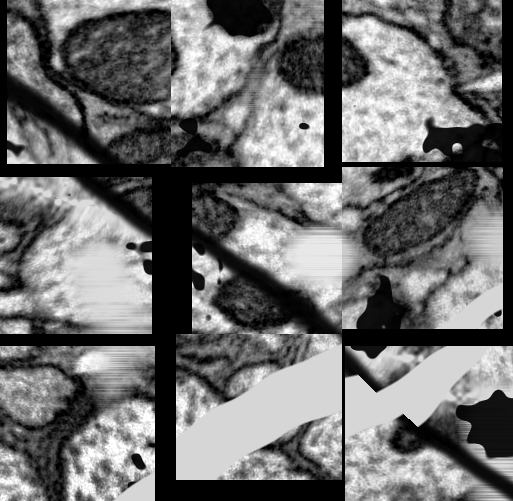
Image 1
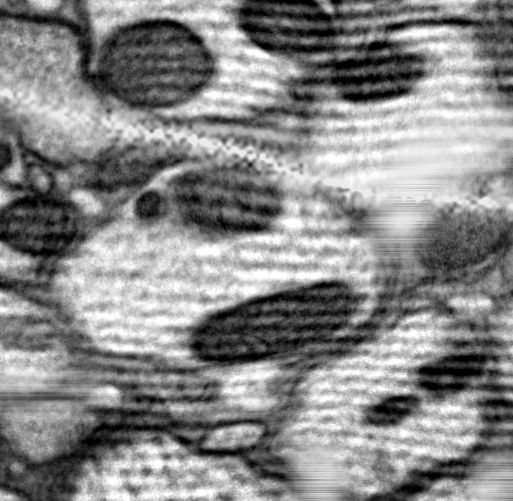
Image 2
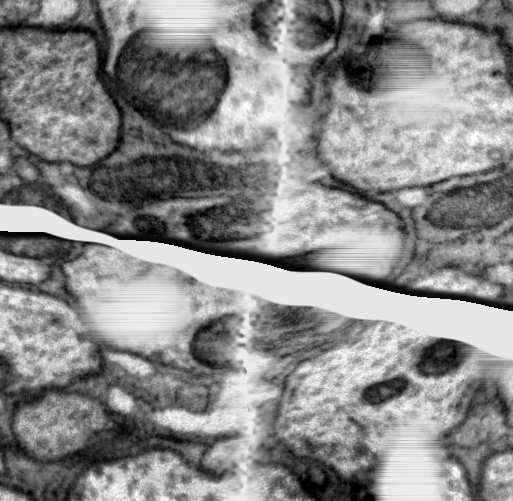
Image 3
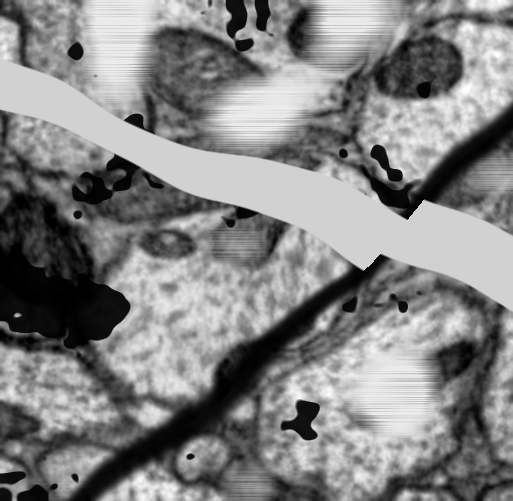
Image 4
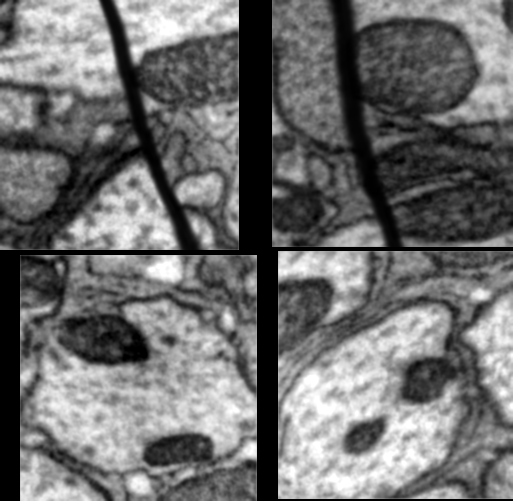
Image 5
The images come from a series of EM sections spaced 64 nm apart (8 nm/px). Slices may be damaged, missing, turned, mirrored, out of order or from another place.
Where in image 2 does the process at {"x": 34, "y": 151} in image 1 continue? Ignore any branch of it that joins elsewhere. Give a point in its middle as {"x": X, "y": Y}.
{"x": 40, "y": 181}

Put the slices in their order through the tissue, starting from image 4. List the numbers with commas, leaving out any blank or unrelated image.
4, 3, 2, 1, 5

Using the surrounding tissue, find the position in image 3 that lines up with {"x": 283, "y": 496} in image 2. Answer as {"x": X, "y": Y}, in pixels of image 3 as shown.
{"x": 278, "y": 483}

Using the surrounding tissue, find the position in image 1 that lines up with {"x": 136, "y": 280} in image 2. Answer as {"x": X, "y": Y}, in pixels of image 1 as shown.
{"x": 121, "y": 245}

